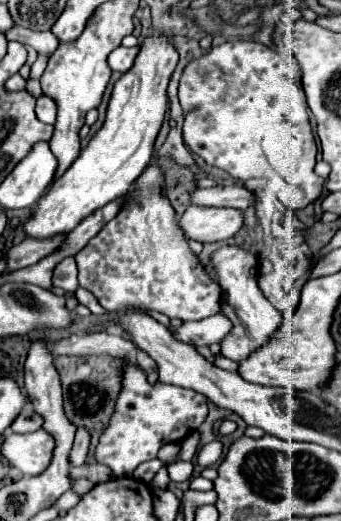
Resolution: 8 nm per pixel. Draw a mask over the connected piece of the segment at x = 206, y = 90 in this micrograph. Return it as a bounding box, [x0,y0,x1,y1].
[179,40,325,212]

